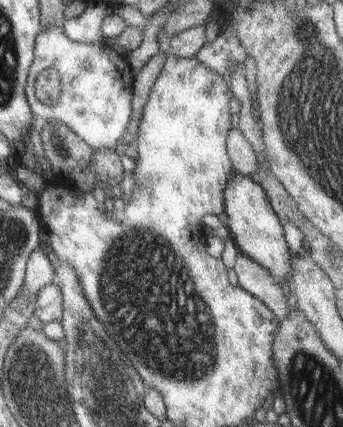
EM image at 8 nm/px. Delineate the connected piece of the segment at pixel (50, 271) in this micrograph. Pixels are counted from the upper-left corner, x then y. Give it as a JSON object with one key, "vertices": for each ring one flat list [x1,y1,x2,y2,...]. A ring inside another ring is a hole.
{"vertices":[[41,247,36,248,27,262,26,276,21,294,26,297,36,295,44,286,56,281,54,266]]}

